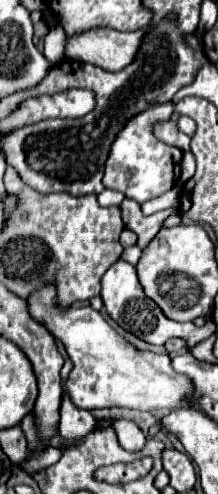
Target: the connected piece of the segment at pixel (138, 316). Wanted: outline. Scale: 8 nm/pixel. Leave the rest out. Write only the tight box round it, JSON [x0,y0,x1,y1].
[102,261,194,345]

